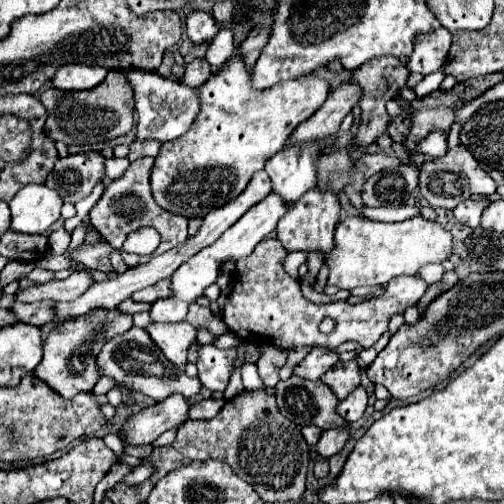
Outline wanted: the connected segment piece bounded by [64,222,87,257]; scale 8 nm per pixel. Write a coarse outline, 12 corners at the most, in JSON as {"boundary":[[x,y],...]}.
{"boundary":[[81,222],[71,233],[71,242],[64,253],[70,257],[85,239],[86,222]]}

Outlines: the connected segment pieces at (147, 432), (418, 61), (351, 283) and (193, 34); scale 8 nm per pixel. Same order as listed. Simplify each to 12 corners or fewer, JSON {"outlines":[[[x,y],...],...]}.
{"outlines":[[[170,396],[124,424],[126,444],[150,444],[188,420],[186,396]],[[436,28],[414,40],[406,66],[422,76],[436,72],[452,34]],[[348,216],[324,254],[342,290],[414,276],[452,254],[422,216]],[[206,12],[186,14],[186,34],[194,44],[208,42],[218,32]]]}

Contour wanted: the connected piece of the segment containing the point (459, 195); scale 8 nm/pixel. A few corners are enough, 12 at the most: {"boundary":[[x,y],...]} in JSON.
{"boundary":[[460,144],[426,160],[422,196],[452,210],[496,182]]}

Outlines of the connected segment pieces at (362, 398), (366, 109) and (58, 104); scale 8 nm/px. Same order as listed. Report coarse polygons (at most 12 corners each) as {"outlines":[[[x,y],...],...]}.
{"outlines":[[[358,386],[338,404],[338,414],[356,422],[364,414],[368,394]],[[394,56],[368,60],[350,80],[360,86],[362,122],[352,146],[386,132],[386,100],[406,84],[408,68]],[[124,72],[90,90],[42,92],[44,132],[98,144],[134,124]]]}

